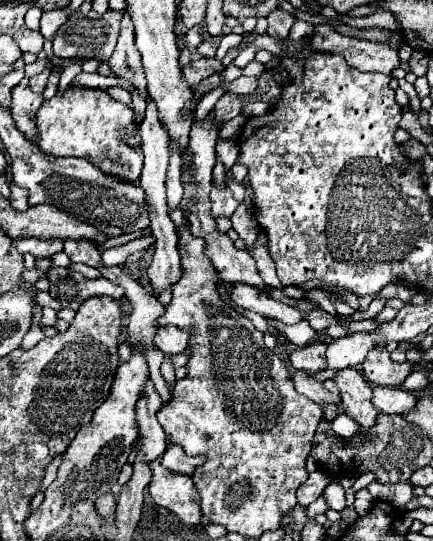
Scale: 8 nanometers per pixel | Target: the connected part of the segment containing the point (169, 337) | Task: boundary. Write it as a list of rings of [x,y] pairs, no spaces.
[[[172,324],[162,326],[154,338],[154,344],[166,354],[182,352],[186,348],[186,342],[188,342],[188,334],[184,334],[182,330],[176,330],[176,326]]]

